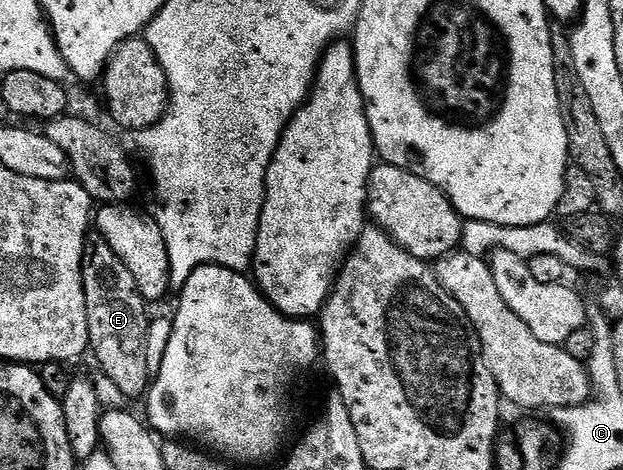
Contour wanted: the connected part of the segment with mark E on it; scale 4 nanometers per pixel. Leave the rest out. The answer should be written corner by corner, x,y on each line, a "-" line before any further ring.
103,239
89,242
86,262
82,265
88,307
90,349
105,375
126,397
143,398
152,381
152,364
149,361
150,317
146,314
148,302
138,288
132,271

